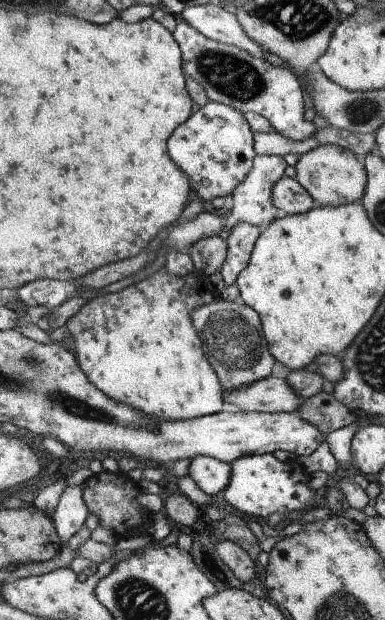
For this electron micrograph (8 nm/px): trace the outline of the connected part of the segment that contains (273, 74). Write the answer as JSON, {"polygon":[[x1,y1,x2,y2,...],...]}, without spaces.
{"polygon":[[182,18,177,20,174,36,181,47,186,74,200,84,210,101,230,105,243,113,262,115,287,139,304,140,316,135,314,124,304,119,304,86,294,71,285,66,274,66,237,46,212,40]]}

